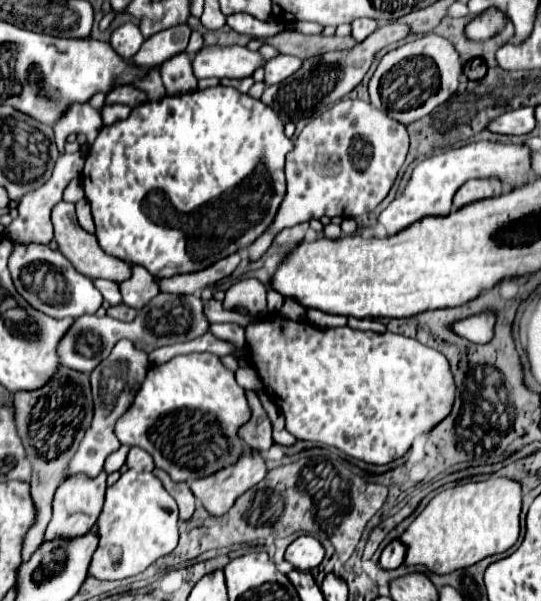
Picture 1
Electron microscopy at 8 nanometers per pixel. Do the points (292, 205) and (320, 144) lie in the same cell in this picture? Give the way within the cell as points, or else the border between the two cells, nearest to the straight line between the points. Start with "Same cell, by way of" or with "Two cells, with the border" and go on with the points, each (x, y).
Same cell, by way of (311, 199)

